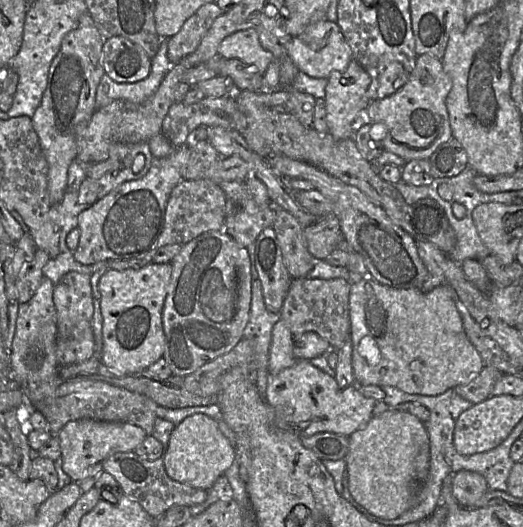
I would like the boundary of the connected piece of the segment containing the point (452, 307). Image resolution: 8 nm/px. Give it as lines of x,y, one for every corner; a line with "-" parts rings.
369,276
352,281
349,295
350,338
356,384
389,385
411,394
438,395
473,380
485,364
466,335
457,300
455,291
445,283
429,292
422,292
420,288
392,288

